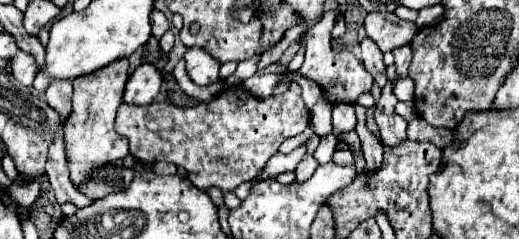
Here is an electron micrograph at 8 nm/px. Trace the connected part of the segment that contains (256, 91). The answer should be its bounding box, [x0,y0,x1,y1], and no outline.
[244,70,290,98]

